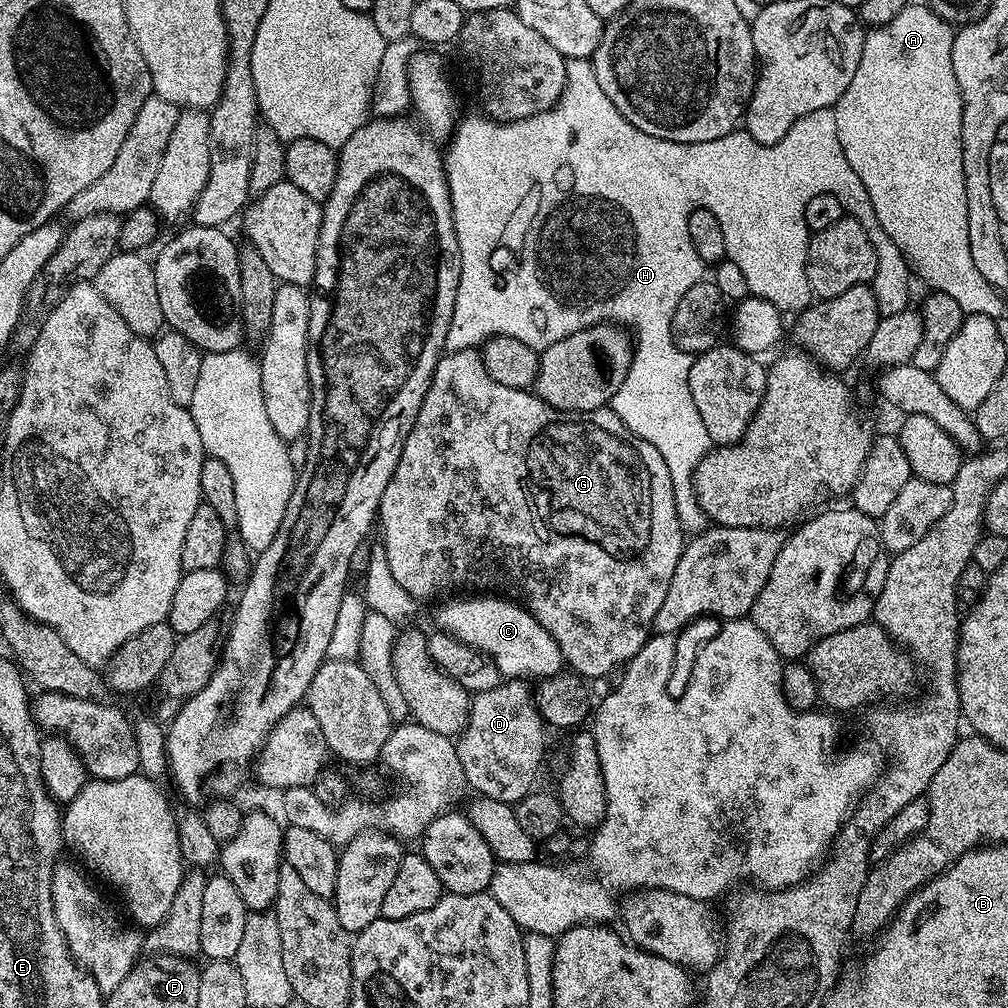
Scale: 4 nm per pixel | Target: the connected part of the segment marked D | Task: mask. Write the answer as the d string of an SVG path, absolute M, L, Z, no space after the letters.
M508 678L494 690L477 692L471 697L472 709L468 715L468 725L455 741L458 762L462 762L462 774L466 774L468 788L473 793L494 798L515 806L522 797L533 791L540 763L544 760L544 732L546 725L536 709L534 688L527 679Z

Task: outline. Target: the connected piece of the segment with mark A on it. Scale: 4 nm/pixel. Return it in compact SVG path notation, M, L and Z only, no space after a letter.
M910 2L890 22L873 27L864 37L862 58L858 62L858 70L854 70L854 78L850 78L850 86L842 94L840 101L834 105L836 121L838 122L838 142L842 142L842 150L846 154L846 162L854 166L854 174L862 178L862 186L866 186L866 194L870 194L870 202L874 202L874 214L878 214L878 222L882 222L883 230L894 240L915 275L921 276L929 285L929 289L950 294L958 306L962 306L965 314L986 314L993 318L1005 315L1004 300L1001 289L990 286L978 269L974 266L974 258L970 258L970 233L966 230L966 186L962 174L962 94L958 86L958 78L954 78L954 62L952 61L953 25L928 7L927 3Z

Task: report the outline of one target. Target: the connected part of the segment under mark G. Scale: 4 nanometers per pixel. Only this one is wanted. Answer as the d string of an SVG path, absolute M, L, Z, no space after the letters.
M467 348L461 352L448 352L441 355L440 360L436 363L432 381L426 390L426 398L418 410L418 418L406 438L406 446L402 446L402 458L398 458L398 466L390 478L390 486L386 486L386 494L382 494L378 513L378 532L379 528L381 536L379 539L386 550L386 560L390 562L390 570L393 571L394 578L399 584L406 589L406 594L410 594L413 600L423 602L423 600L430 599L435 588L464 588L460 590L475 590L480 594L499 594L509 600L516 601L518 604L523 604L528 613L547 630L550 638L554 638L554 642L558 642L567 667L588 682L600 680L603 676L610 675L615 668L617 670L623 669L628 661L634 658L634 654L638 654L638 650L642 650L642 646L653 631L652 623L666 598L666 590L670 590L670 578L674 578L674 566L678 566L678 558L686 543L686 533L684 527L680 525L680 519L676 513L676 499L674 498L674 486L670 478L670 470L666 466L662 454L658 454L658 450L654 446L650 446L648 440L640 440L636 437L628 429L626 422L622 422L622 418L618 418L618 414L611 407L599 408L593 412L563 412L554 406L550 406L541 396L536 395L535 391L511 388L510 386L502 386L502 382L494 382L494 378L490 378L490 374L486 370L483 355L476 348Z

